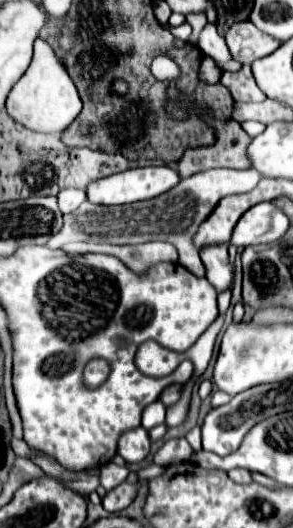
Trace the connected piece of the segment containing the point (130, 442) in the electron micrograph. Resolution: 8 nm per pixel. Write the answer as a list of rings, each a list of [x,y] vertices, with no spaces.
[[[137,427],[133,431],[127,431],[119,439],[119,455],[127,463],[141,463],[151,449],[151,439],[143,427]]]

